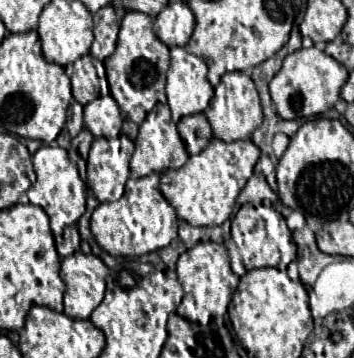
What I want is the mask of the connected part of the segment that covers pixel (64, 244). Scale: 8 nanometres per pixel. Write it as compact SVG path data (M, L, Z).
M71 225L63 231L61 237L55 237L55 245L57 252L61 257L69 257L79 249L79 229L77 225Z

